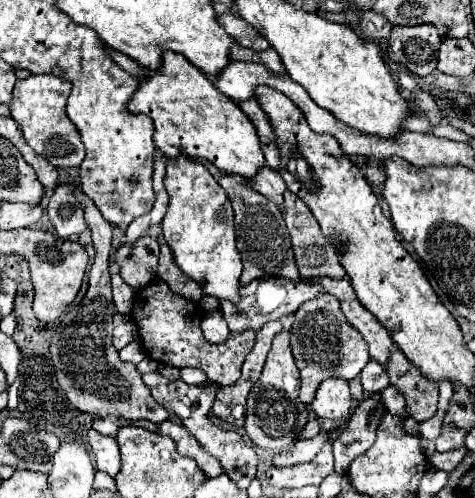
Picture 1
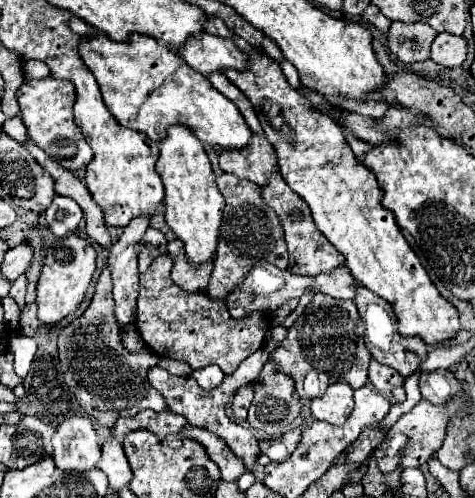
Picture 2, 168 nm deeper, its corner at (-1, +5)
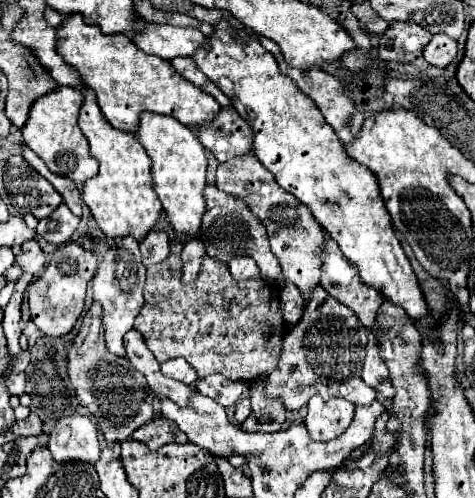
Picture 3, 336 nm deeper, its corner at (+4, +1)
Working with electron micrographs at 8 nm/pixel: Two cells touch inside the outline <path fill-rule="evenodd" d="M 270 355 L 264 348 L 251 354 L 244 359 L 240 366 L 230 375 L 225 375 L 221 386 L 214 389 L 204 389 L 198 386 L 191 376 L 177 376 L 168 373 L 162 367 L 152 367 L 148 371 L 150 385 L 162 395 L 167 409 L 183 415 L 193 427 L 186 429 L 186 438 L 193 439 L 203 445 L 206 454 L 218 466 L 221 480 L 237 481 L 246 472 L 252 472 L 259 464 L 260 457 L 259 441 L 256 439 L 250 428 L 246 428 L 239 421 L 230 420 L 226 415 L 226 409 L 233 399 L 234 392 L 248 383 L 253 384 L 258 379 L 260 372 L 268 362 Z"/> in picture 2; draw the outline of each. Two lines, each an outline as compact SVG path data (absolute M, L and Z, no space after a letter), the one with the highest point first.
M264 348L256 351L256 353L244 359L234 373L225 375L224 380L221 381L221 386L209 390L199 387L191 376L173 375L162 369L162 367L152 367L149 369L147 376L150 385L162 395L167 409L177 415L183 415L193 427L199 427L199 429L218 435L230 447L230 451L234 452L238 459L242 460L246 471L252 472L254 467L259 464L259 441L252 435L250 428L244 427L239 421L230 420L226 415L226 409L231 399L233 399L234 392L237 392L239 387L243 387L248 383L253 384L254 380L258 379L269 358L270 355Z
M188 427L186 429L186 438L193 439L203 445L206 454L218 466L221 480L237 481L241 475L247 472L242 460L230 451L230 447L218 435L199 429L199 427Z

